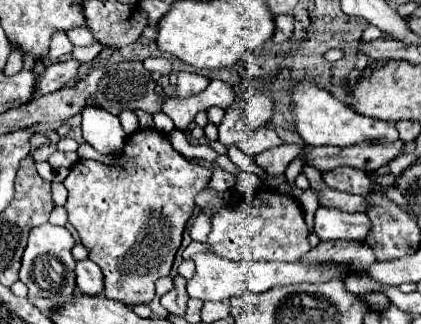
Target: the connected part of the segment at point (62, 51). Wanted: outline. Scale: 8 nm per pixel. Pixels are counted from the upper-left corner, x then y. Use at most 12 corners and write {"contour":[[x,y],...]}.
{"contour":[[63,31],[51,39],[47,59],[55,59],[71,53],[71,41]]}

